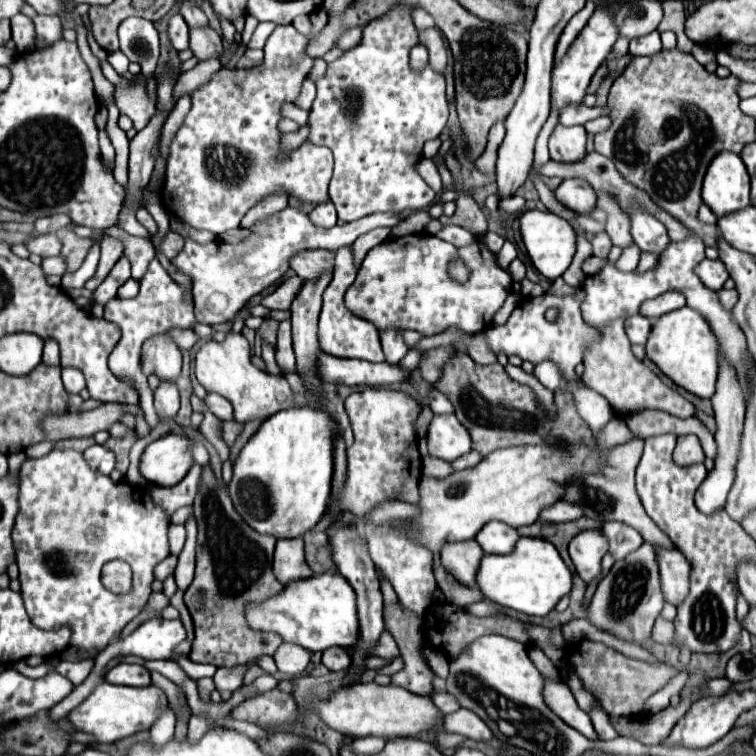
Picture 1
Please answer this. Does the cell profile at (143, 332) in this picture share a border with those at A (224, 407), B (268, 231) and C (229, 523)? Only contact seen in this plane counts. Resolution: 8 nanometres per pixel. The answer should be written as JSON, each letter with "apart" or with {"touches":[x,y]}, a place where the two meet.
{"A":"apart","B":{"touches":[195,314]},"C":"apart"}

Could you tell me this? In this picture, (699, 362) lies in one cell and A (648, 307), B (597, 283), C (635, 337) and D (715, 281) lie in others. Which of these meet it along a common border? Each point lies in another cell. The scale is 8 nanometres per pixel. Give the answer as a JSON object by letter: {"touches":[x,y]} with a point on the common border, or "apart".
{"A":{"touches":[670,311]},"B":{"touches":[707,321]},"C":{"touches":[649,333]},"D":"apart"}

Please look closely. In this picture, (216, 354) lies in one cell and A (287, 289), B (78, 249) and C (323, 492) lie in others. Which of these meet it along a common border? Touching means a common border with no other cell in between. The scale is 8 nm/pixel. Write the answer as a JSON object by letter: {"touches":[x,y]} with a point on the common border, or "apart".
{"A":"apart","B":"apart","C":{"touches":[277,412]}}

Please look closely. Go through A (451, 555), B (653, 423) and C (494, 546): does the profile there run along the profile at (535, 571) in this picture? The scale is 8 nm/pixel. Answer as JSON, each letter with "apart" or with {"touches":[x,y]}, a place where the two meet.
{"A":{"touches":[477,570]},"B":"apart","C":{"touches":[504,553]}}

